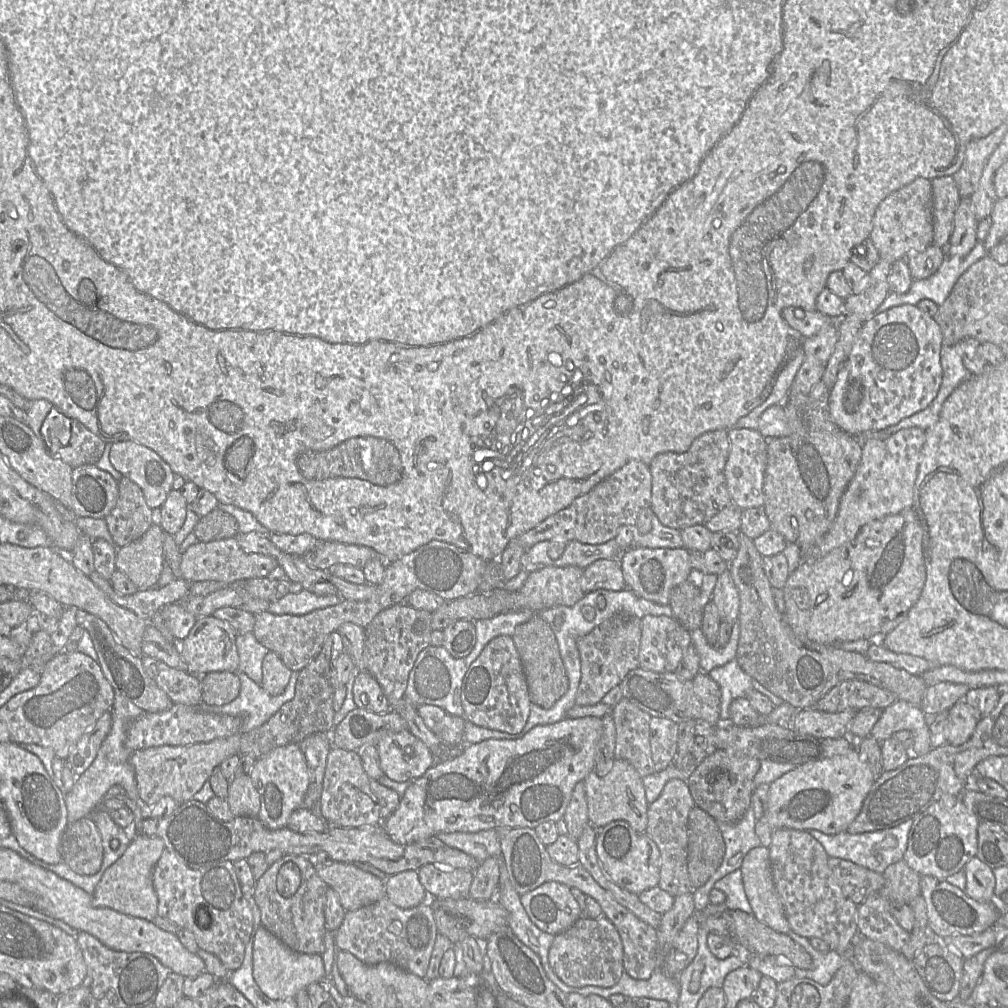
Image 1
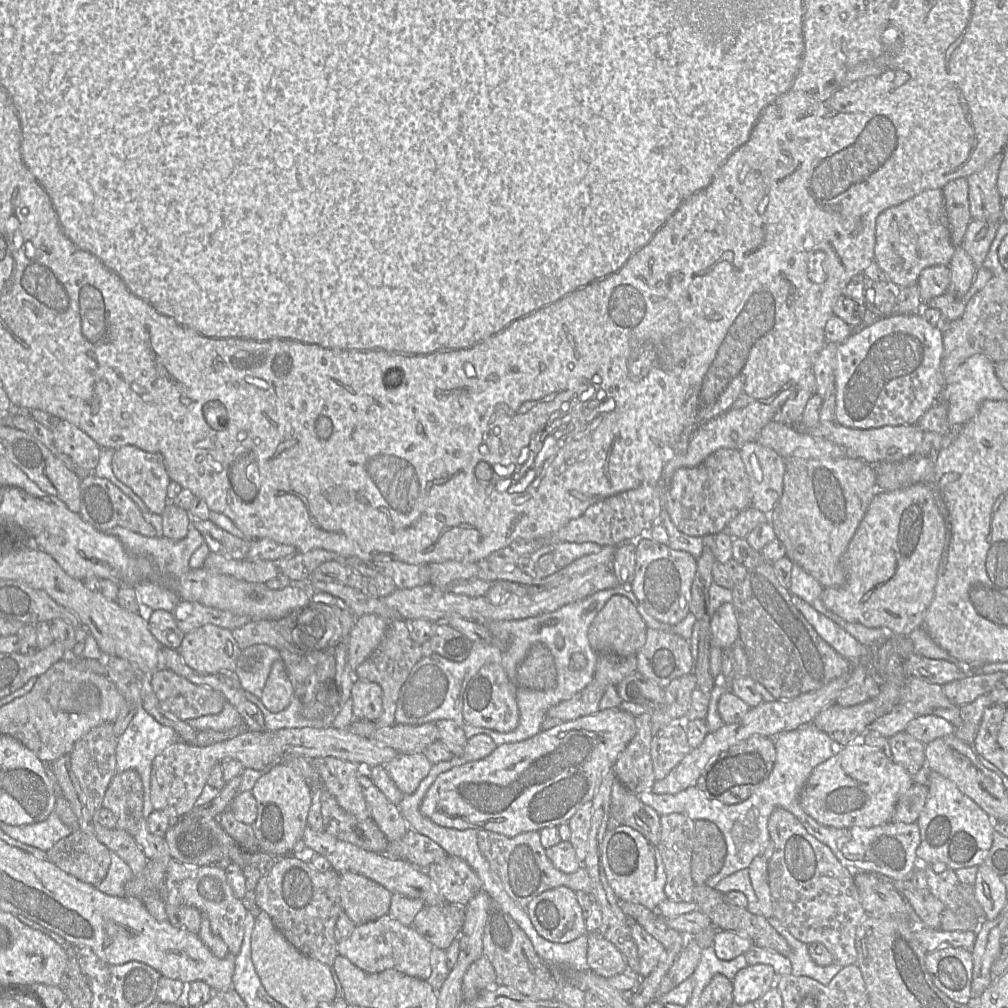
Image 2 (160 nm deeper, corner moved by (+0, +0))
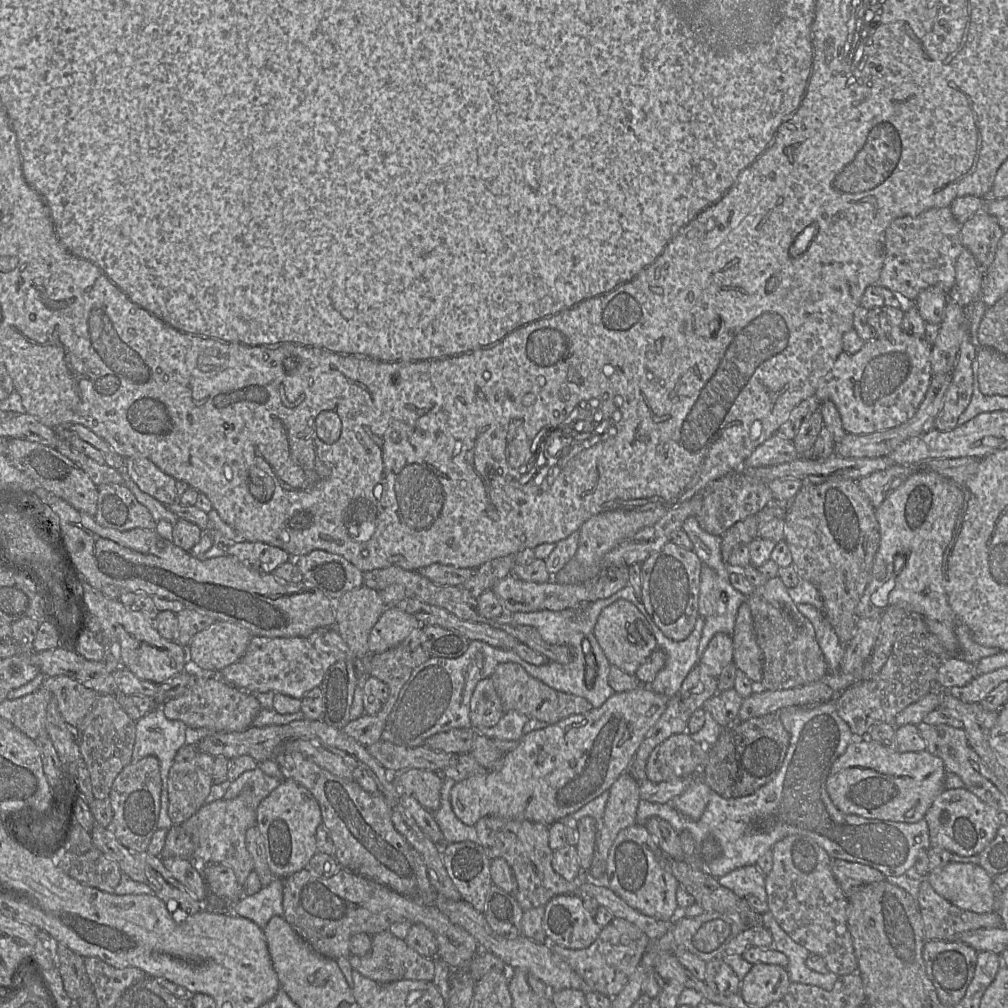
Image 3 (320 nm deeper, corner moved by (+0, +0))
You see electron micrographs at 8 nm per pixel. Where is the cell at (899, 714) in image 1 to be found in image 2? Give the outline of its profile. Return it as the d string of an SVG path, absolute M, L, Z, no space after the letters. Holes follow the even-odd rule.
M936 771L930 772L928 788L926 804L917 820L921 838L916 850L918 862L923 865L940 862L954 871L982 865L992 846L994 820L972 799L963 794L955 783Z

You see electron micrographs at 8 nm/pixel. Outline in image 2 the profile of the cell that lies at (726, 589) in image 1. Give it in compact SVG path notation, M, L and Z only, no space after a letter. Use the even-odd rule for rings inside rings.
M733 603L722 604L710 619L711 646L731 648L739 637L739 625Z

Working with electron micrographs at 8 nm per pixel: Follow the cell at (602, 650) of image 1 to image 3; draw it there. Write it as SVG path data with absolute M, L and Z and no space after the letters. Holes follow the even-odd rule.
M507 662L497 665L490 676L501 700L504 712L517 711L529 719L537 719L548 725L555 724L571 715L585 714L592 705L580 696L557 691L530 676L519 664Z

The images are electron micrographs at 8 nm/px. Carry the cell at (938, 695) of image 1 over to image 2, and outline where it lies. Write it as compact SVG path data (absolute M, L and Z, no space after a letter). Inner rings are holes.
M1003 672L991 674L971 673L965 678L943 685L942 688L949 701L961 707L973 702L979 696L989 694L996 683L1005 675Z

